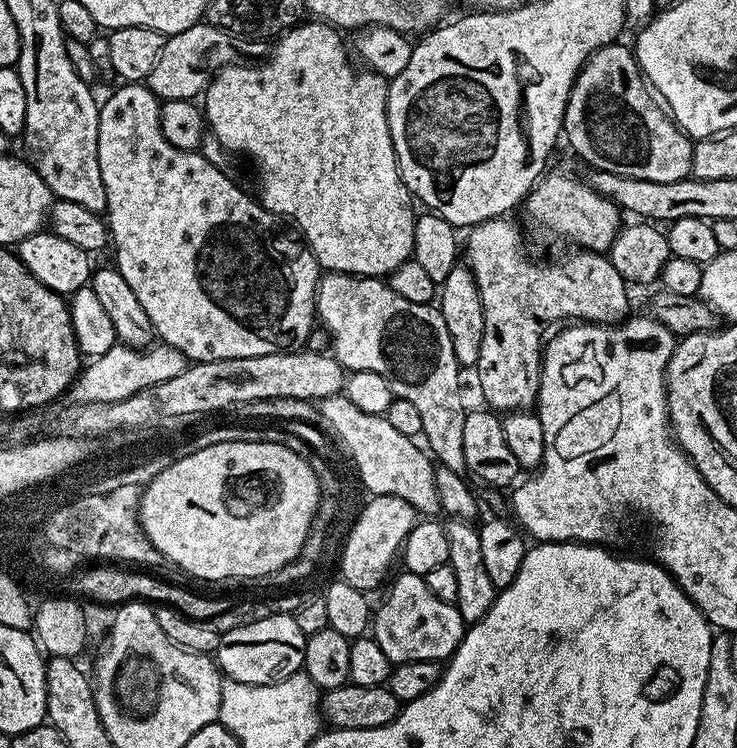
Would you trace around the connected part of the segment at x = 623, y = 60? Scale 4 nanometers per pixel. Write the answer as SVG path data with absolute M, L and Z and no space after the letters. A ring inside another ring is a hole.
M621 42L602 46L580 68L570 98L566 102L563 135L568 144L589 164L589 169L609 172L646 182L678 182L692 175L693 139L676 125L676 121L658 103L653 89L644 78L635 51Z

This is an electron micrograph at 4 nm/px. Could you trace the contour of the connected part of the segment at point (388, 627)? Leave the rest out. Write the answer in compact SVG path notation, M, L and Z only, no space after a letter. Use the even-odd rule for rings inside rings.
M401 571L400 577L389 583L388 597L374 612L370 632L382 646L382 654L392 661L393 665L402 662L447 662L458 650L466 631L462 614L455 604L442 602L438 594L432 593L430 586L422 576L413 572Z

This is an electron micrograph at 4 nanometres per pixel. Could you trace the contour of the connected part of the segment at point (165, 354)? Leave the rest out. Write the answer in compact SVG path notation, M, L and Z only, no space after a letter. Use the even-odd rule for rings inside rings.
M117 342L110 350L106 350L106 354L95 357L89 364L92 365L89 368L87 365L80 372L70 388L70 395L72 394L80 406L113 404L122 398L130 398L138 390L146 390L158 382L166 382L166 378L175 378L186 367L183 354L163 342L143 350Z

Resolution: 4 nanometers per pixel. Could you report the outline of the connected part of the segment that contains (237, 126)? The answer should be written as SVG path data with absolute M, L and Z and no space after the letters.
M305 22L295 28L287 29L275 41L276 53L265 64L229 63L212 77L208 87L202 93L202 111L207 127L216 135L216 140L228 152L241 152L252 159L254 167L260 171L260 193L258 199L268 212L278 218L289 216L301 228L303 239L310 245L314 258L321 269L328 272L349 272L351 276L374 276L387 278L398 266L413 259L414 230L416 229L417 209L412 209L414 197L400 177L400 167L394 154L394 142L388 125L388 80L373 70L356 72L348 61L348 52L344 49L344 40L333 25L323 22Z

